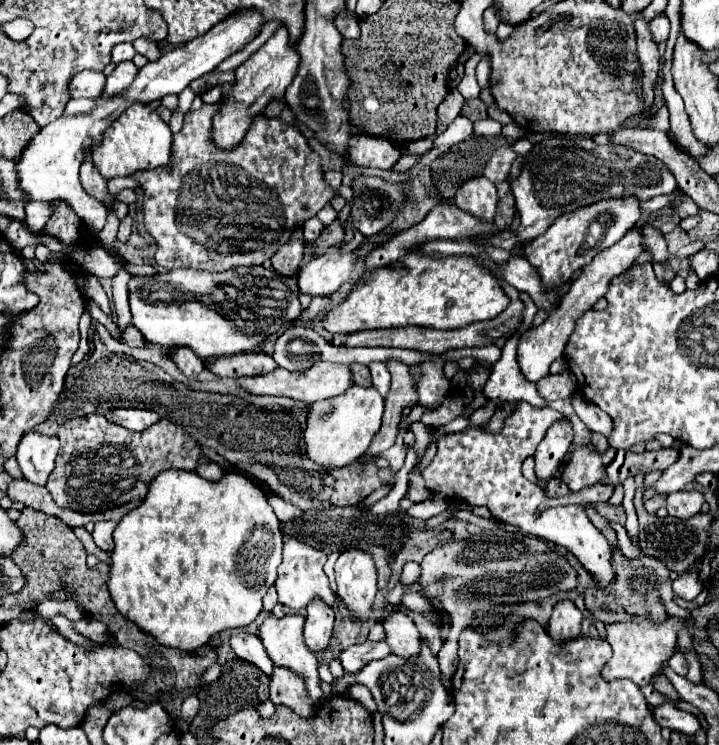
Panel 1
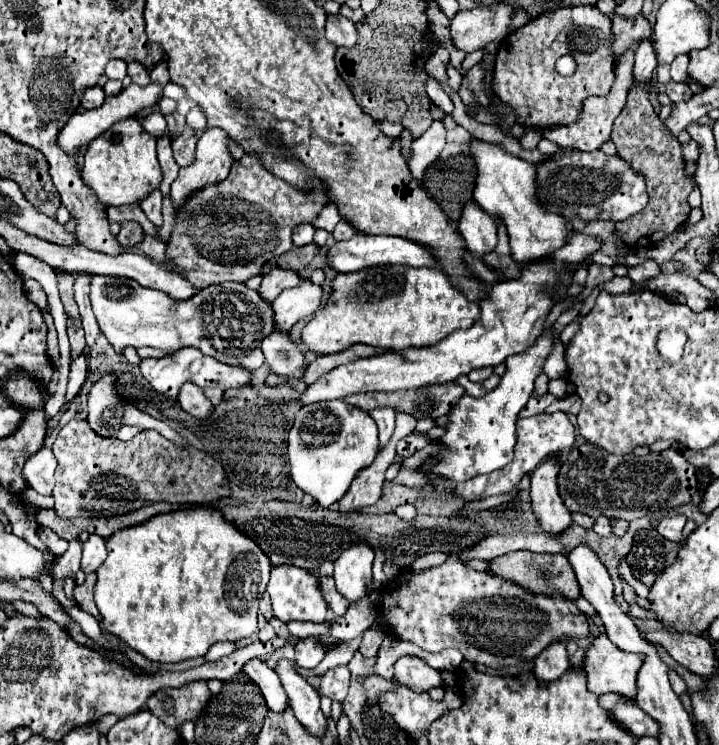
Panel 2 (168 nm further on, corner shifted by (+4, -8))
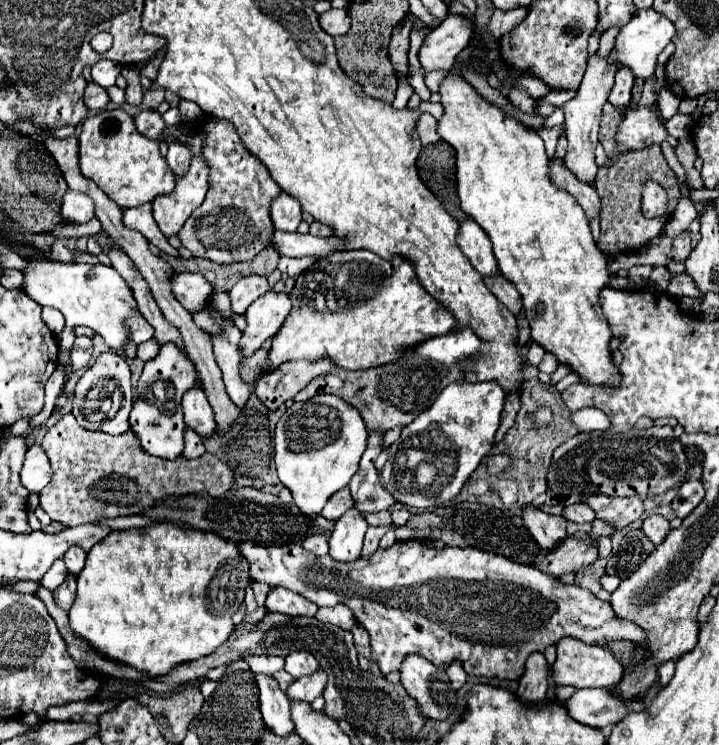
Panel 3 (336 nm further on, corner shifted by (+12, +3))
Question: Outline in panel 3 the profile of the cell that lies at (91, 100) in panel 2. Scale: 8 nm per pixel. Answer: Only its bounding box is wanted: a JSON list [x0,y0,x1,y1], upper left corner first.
[84,83,110,111]

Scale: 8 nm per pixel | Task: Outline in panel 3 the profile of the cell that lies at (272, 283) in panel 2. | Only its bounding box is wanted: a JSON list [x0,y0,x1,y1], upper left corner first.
[230,277,268,315]

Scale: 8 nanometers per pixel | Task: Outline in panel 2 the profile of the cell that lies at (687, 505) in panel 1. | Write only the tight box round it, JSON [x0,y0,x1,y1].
[656,514,688,540]

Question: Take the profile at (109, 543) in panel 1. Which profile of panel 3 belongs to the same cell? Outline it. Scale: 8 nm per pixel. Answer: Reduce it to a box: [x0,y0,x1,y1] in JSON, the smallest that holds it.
[64,549,86,575]

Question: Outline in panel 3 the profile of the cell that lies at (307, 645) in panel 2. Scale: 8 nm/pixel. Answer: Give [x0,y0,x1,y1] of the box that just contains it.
[284,653,318,679]

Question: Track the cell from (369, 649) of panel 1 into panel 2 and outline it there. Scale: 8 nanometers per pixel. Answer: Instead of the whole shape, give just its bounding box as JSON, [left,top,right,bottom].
[318,666,350,700]

